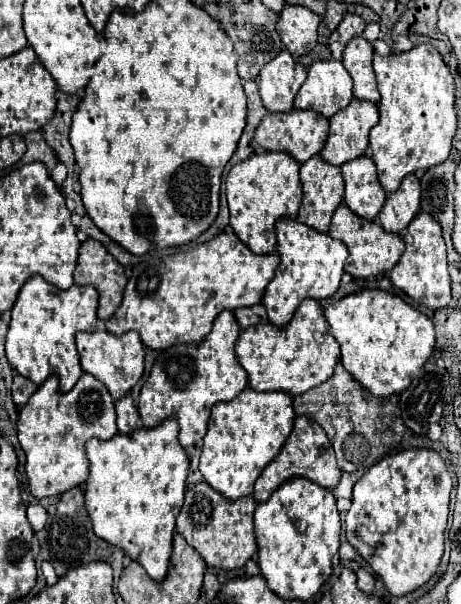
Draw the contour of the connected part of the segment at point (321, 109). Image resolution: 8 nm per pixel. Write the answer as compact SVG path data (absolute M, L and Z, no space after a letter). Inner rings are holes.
M320 59L308 67L308 77L302 83L302 87L294 99L294 107L312 109L312 111L322 113L324 117L332 117L334 113L344 109L350 101L352 101L352 77L346 71L344 63L336 61L336 59L328 59L328 61Z

